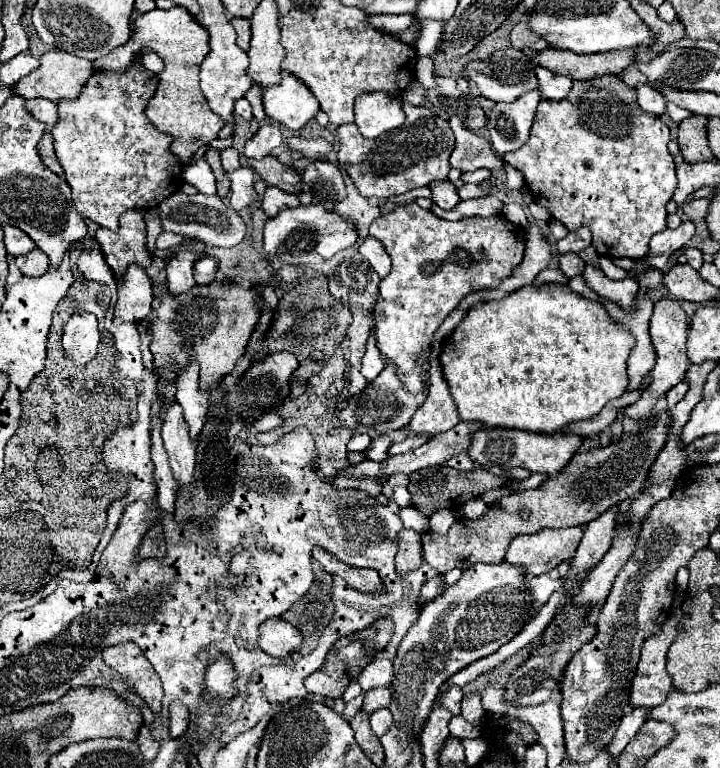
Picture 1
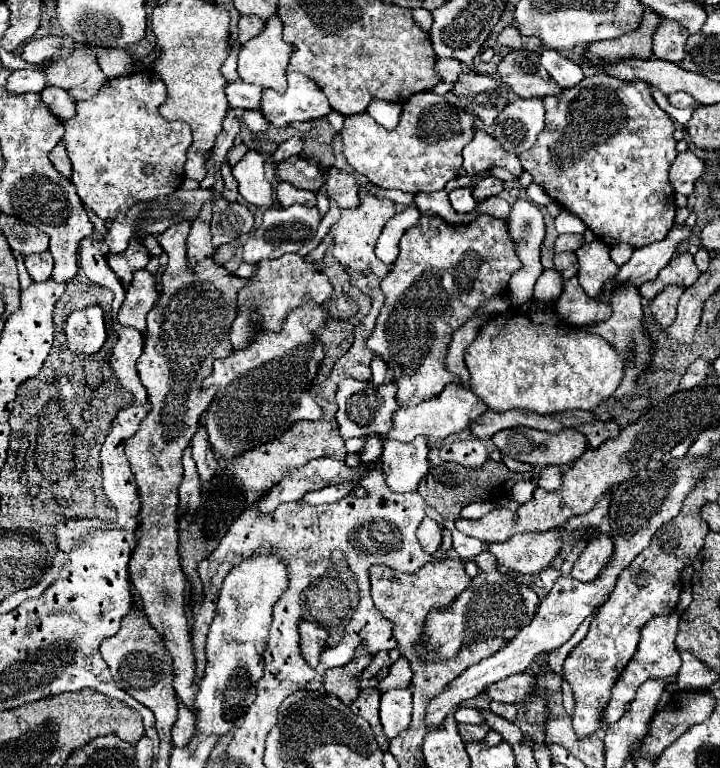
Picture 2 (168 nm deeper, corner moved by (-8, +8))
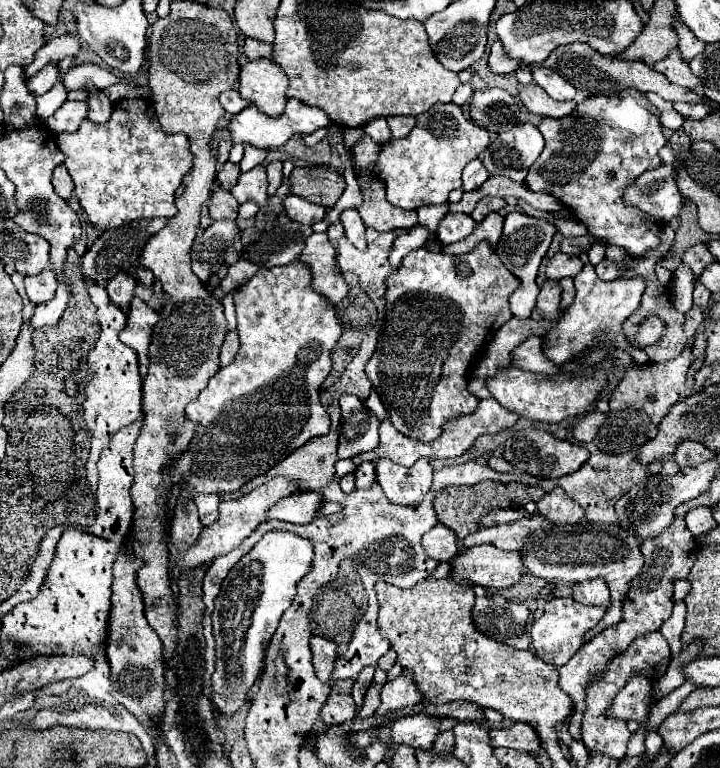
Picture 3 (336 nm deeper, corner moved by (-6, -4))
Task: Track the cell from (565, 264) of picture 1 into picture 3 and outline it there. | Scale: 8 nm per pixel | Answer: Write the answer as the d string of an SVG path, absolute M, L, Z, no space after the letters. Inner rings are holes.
M545 280L545 284L541 286L539 298L537 298L537 308L541 310L543 318L553 320L559 314L559 302L561 302L561 286L559 280Z

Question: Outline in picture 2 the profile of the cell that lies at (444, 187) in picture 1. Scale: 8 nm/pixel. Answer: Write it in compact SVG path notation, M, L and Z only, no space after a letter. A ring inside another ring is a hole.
M457 188L457 190L449 192L449 200L451 200L451 206L455 208L455 212L459 212L459 214L469 214L471 210L477 208L477 202L471 196L469 188Z

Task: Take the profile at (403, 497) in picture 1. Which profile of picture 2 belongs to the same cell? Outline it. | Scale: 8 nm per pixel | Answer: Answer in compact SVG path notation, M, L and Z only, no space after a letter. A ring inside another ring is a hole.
M415 438L413 442L383 442L383 476L385 484L393 492L415 492L419 482L429 472L429 444L425 438Z

